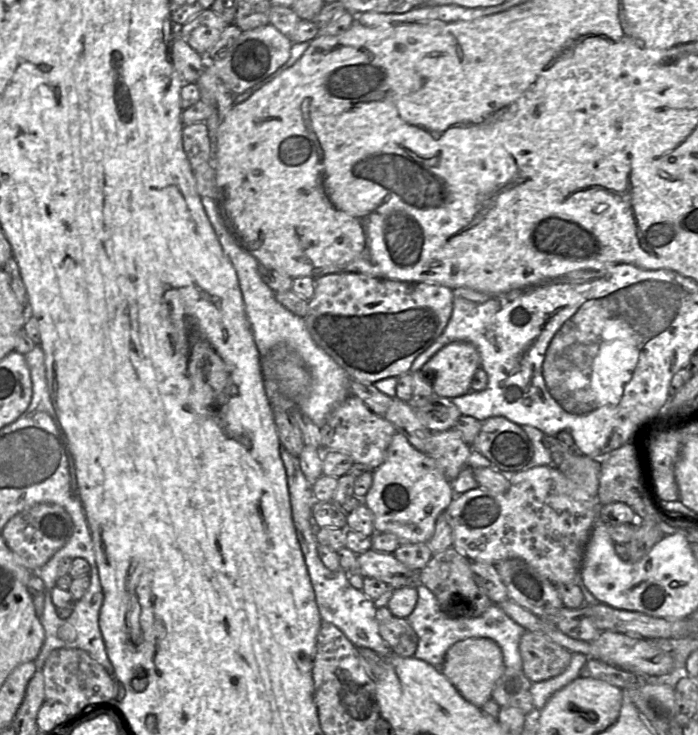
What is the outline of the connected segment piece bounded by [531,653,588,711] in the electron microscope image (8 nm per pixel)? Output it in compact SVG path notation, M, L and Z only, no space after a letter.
M572 653L570 664L564 672L547 680L532 683L531 695L534 707L539 711L553 694L580 677L587 660L586 655Z

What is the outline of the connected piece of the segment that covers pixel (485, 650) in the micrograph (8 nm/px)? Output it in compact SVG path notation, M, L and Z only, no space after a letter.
M473 637L461 640L447 650L441 671L467 701L482 709L492 698L505 668L502 650L494 640Z

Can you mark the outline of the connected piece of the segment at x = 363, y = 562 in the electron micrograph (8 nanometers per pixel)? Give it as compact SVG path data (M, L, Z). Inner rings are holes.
M368 550L357 554L356 564L348 573L371 577L397 589L417 588L422 584L421 570L412 570L401 563L393 554Z

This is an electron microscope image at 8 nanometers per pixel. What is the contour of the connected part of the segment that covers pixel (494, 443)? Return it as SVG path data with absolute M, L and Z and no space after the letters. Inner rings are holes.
M494 416L482 421L472 448L479 451L498 471L526 469L534 454L532 441L521 425Z

